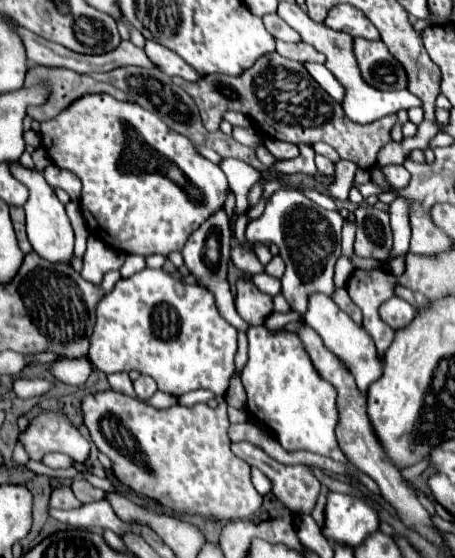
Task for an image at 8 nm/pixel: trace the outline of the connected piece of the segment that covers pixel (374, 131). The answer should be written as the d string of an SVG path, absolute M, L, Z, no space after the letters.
M278 52L258 58L258 64L254 64L254 68L248 68L246 72L242 72L242 76L236 78L218 74L204 76L196 82L188 82L180 76L174 76L172 80L194 98L196 106L200 108L202 122L210 132L216 132L220 128L224 112L234 110L250 116L250 120L258 124L260 132L270 138L308 146L326 142L336 148L340 158L352 160L364 170L372 168L376 164L376 154L392 142L390 130L398 122L396 114L384 116L370 124L352 122L344 114L342 106L330 94L326 94L320 84L314 82L314 78L306 72L306 68L302 68L300 62L288 60Z

